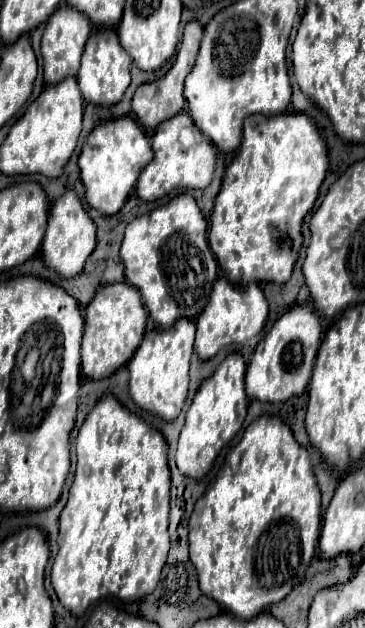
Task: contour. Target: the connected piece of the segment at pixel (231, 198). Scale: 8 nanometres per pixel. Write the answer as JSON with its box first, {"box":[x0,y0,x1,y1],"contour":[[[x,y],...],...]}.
{"box":[208,113,328,285],"contour":[[[280,113],[280,115],[250,115],[244,119],[242,143],[234,161],[226,167],[222,189],[216,197],[216,205],[210,219],[208,243],[216,255],[222,271],[230,283],[246,285],[252,281],[286,283],[292,275],[300,245],[302,245],[302,219],[314,207],[320,185],[328,171],[328,149],[314,125],[304,113]]]}

